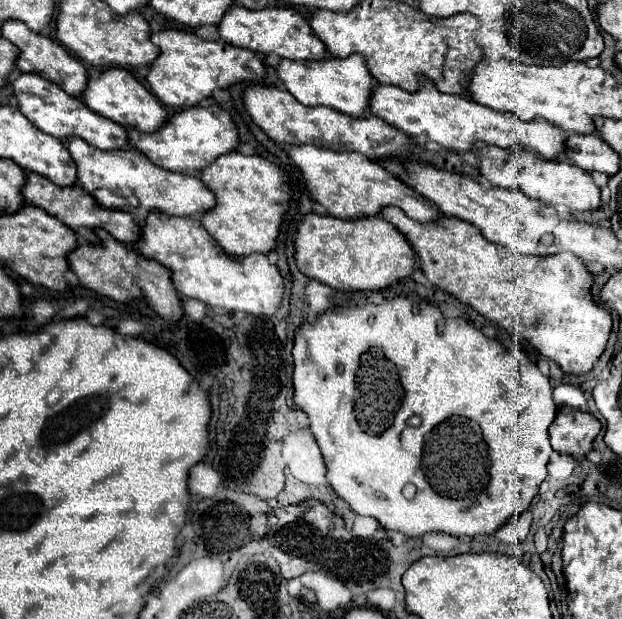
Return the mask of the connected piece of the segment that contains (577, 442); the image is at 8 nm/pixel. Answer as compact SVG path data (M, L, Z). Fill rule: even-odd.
M562 407L558 409L548 433L554 451L584 457L600 433L600 421L590 413Z

